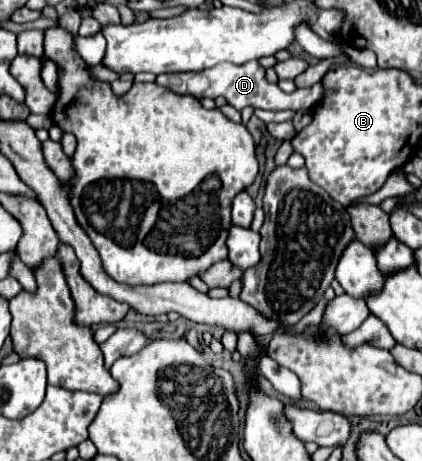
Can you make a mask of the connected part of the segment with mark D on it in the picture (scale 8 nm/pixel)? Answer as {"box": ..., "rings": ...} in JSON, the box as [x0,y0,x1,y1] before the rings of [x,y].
{"box":[204,61,322,111],"rings":[[[248,61],[246,65],[230,65],[230,63],[222,63],[216,65],[214,69],[206,69],[204,77],[208,77],[210,87],[206,89],[206,97],[216,99],[216,97],[224,97],[234,109],[242,111],[244,107],[254,107],[254,109],[270,109],[270,111],[282,111],[282,109],[292,109],[292,111],[300,111],[300,109],[312,109],[320,97],[322,97],[322,85],[314,85],[310,89],[296,89],[294,93],[286,95],[284,91],[280,91],[278,85],[270,83],[266,79],[266,69],[258,63],[258,61]]]}

